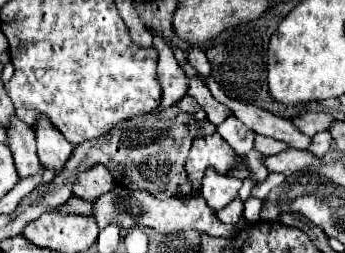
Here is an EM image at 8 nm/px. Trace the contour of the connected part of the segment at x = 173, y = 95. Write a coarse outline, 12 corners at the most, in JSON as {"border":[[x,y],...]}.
{"border":[[159,32],[157,72],[163,86],[163,106],[173,106],[187,92],[187,76]]}

